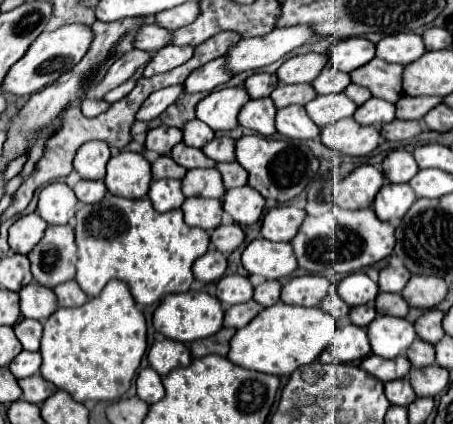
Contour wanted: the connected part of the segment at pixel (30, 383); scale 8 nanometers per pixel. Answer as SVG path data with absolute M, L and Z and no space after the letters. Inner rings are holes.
M39 373L33 377L21 379L19 387L23 389L23 399L29 403L37 403L37 405L41 405L45 399L49 399L57 391L57 387L49 381L45 381Z

